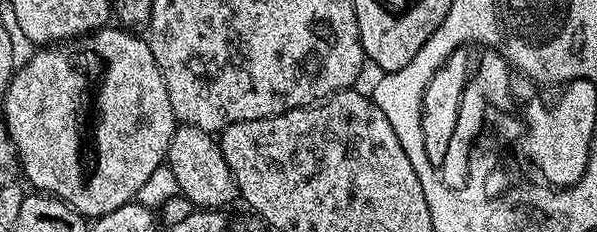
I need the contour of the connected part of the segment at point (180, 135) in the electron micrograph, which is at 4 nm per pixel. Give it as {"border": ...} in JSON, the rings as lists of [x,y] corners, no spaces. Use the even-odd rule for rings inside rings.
{"border":[[[178,125],[171,136],[167,155],[167,170],[173,173],[176,189],[197,208],[225,208],[232,198],[238,197],[237,185],[227,160],[223,160],[221,143],[210,131],[194,126]]]}

